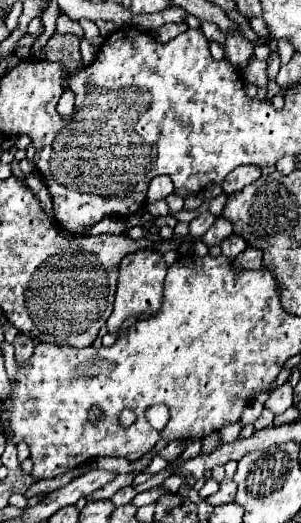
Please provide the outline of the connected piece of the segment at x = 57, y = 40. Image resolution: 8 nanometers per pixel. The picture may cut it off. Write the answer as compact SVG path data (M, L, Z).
M56 33L44 46L44 58L59 62L67 72L80 70L84 66L80 56L80 38L74 34Z

